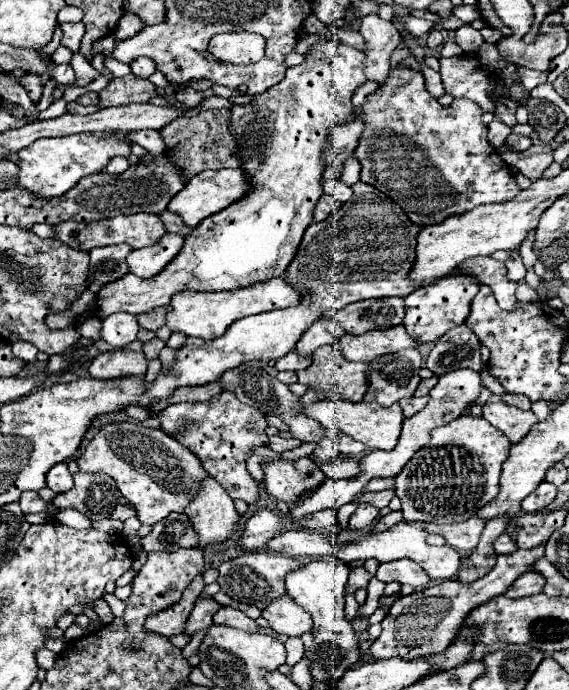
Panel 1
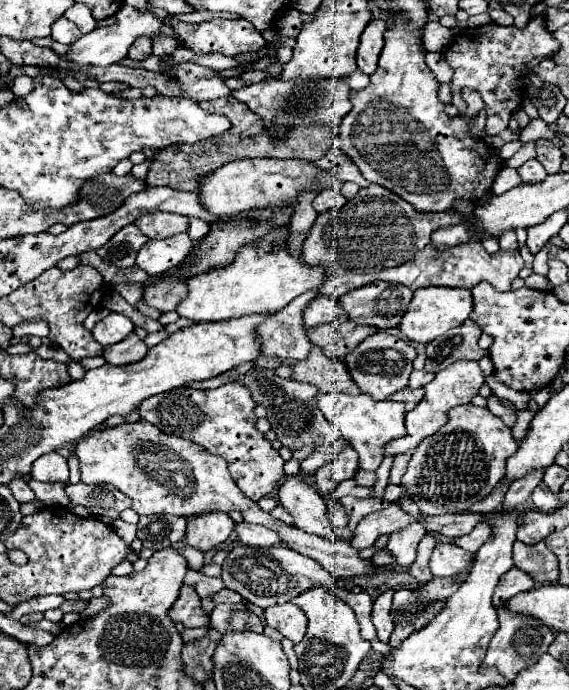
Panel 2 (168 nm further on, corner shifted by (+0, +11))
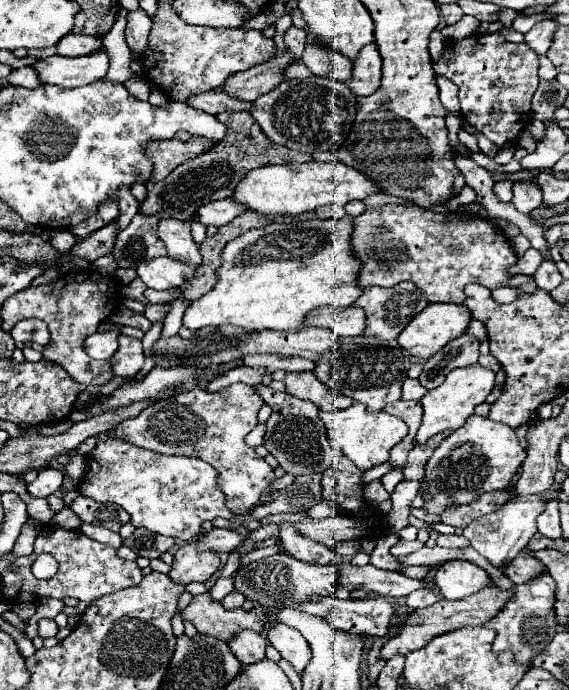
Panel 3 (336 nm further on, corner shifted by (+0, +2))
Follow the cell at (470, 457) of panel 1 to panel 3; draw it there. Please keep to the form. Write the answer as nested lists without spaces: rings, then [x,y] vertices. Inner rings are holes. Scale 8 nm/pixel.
[[[469,416],[467,422],[453,430],[433,452],[433,456],[429,458],[427,466],[425,466],[425,476],[421,480],[423,488],[419,490],[423,496],[429,496],[429,500],[425,500],[423,510],[427,514],[443,514],[447,508],[451,506],[465,506],[469,502],[473,502],[475,498],[479,498],[485,492],[495,492],[495,490],[507,490],[509,488],[509,480],[513,478],[513,474],[517,472],[517,468],[521,466],[525,458],[525,448],[519,444],[515,432],[503,424],[503,422],[493,422],[489,418],[483,416]]]

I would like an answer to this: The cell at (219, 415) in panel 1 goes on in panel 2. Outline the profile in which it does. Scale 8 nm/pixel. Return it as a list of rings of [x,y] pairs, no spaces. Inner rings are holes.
[[[235,381],[207,391],[197,391],[191,387],[171,389],[167,393],[149,397],[147,401],[139,403],[137,411],[143,421],[153,423],[159,431],[193,441],[205,447],[209,453],[223,457],[229,465],[231,477],[237,483],[237,487],[249,499],[259,501],[261,497],[269,495],[285,477],[285,461],[263,437],[263,433],[255,429],[255,405],[257,403],[253,401],[251,391],[245,385],[239,385],[239,381]]]

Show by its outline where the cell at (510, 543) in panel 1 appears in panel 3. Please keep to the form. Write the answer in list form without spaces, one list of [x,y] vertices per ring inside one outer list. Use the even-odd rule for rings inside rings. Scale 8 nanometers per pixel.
[[[423,546],[421,550],[405,556],[405,558],[397,558],[403,566],[439,566],[441,562],[447,560],[455,560],[455,558],[465,558],[485,570],[491,570],[491,566],[487,566],[487,560],[483,556],[479,556],[473,546],[467,548],[439,548],[439,546]]]

